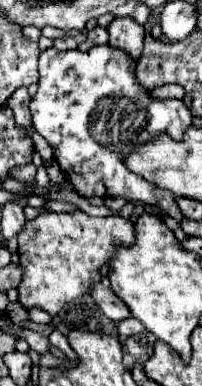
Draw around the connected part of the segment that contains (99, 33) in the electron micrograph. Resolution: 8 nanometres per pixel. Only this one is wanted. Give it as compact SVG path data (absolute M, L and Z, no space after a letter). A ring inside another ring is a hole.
M95 27L95 29L91 29L91 31L87 33L87 39L81 43L79 49L81 49L81 51L83 51L83 49L87 51L87 49L91 49L93 45L105 45L105 43L107 43L107 37L109 37L109 35L107 35L107 29L105 29L105 27Z

